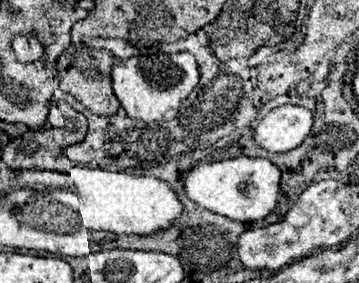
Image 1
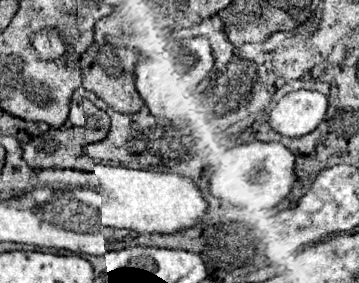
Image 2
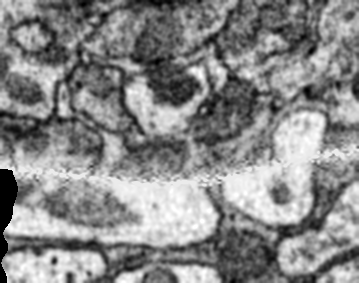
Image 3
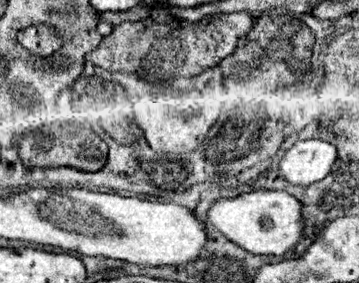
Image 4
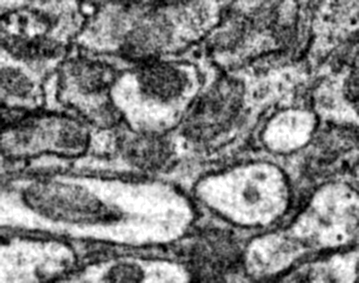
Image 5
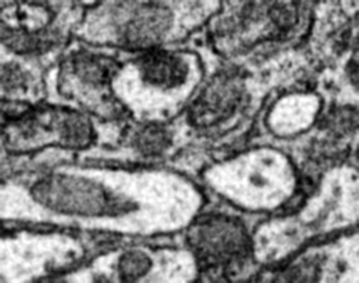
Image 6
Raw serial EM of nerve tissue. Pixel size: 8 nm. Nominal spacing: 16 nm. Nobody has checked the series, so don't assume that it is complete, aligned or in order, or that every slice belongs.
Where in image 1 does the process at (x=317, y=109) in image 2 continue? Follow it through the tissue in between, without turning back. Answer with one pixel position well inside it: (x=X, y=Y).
(x=285, y=127)

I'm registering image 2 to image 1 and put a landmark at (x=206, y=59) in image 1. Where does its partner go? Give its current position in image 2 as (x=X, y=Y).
(x=220, y=44)

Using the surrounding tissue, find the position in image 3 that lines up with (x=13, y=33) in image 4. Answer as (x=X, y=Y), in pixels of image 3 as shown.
(x=6, y=31)

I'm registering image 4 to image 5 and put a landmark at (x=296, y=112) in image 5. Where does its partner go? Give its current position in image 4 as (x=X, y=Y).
(x=317, y=144)

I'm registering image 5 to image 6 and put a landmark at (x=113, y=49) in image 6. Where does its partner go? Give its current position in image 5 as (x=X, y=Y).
(x=113, y=59)

